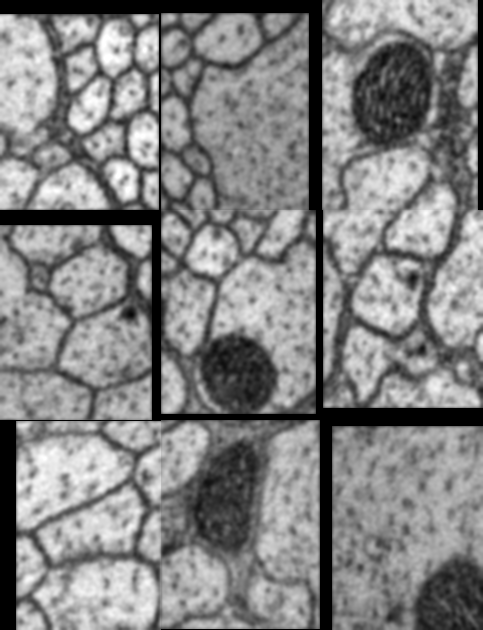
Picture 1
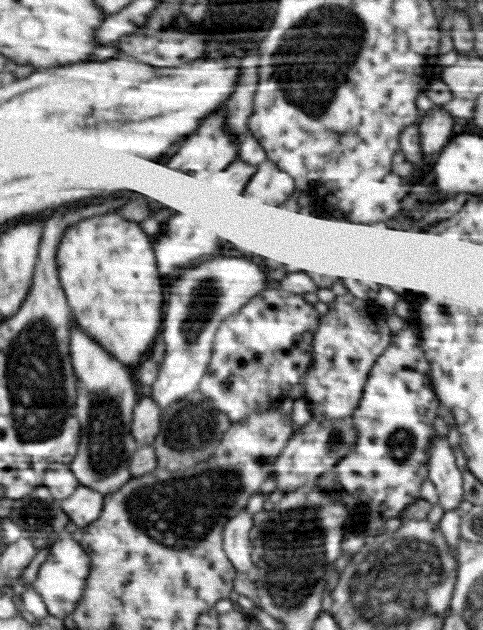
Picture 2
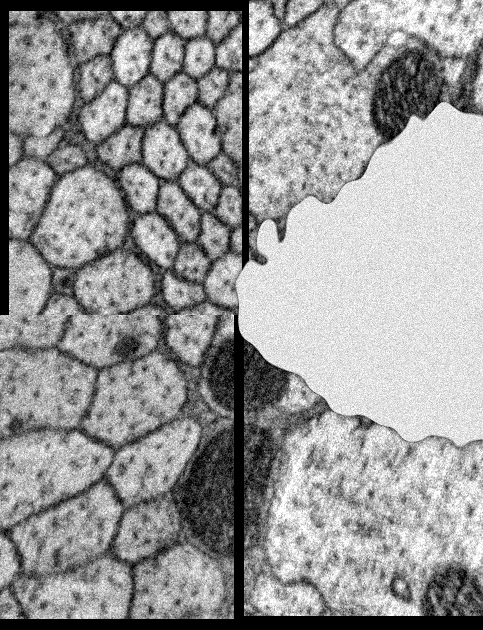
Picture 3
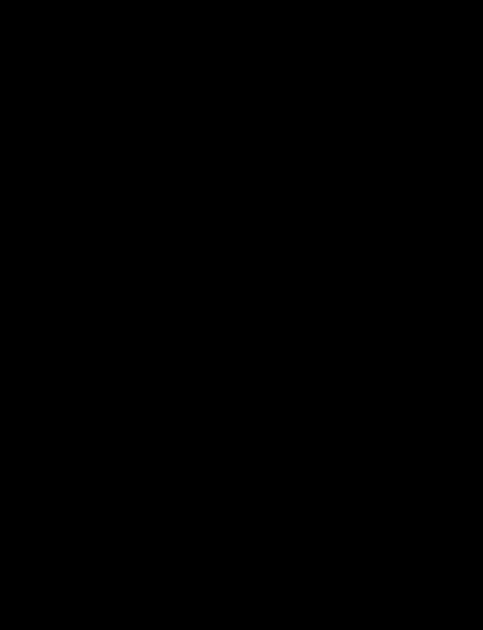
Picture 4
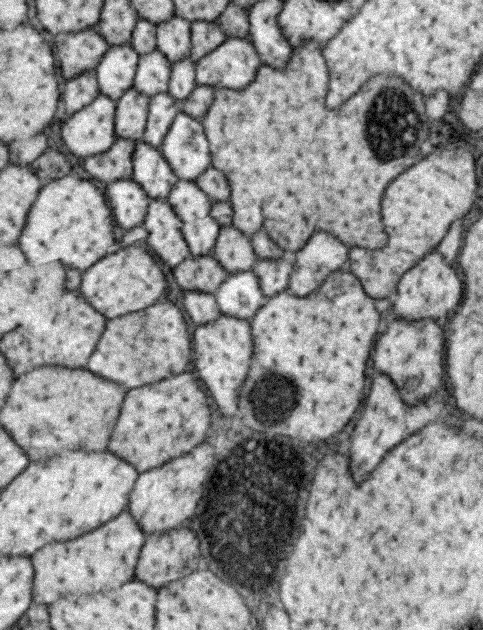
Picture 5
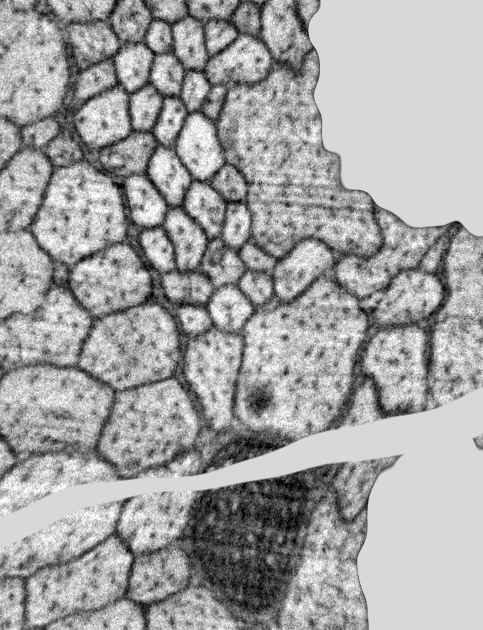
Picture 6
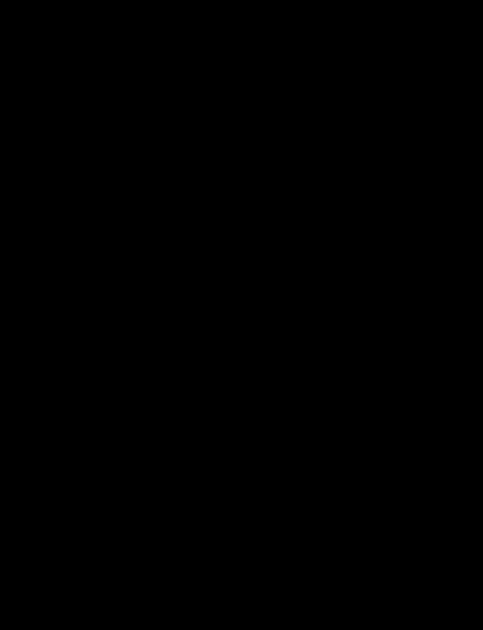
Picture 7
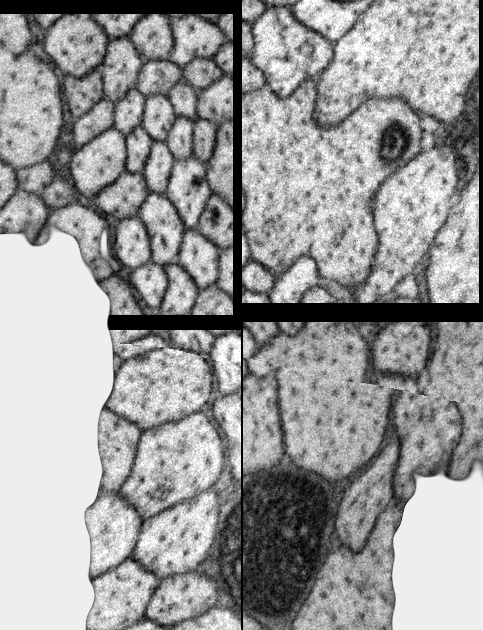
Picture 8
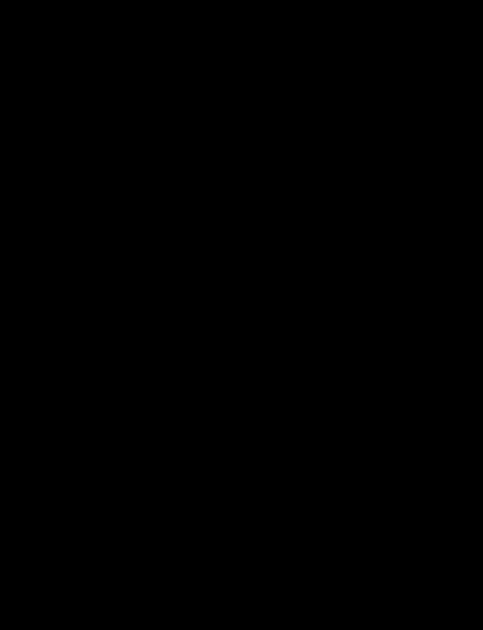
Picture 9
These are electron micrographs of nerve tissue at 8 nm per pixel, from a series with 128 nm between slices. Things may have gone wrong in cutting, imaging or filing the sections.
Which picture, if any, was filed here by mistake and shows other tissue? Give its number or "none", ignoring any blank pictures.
2

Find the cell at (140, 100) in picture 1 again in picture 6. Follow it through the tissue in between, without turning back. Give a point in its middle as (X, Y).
(144, 106)

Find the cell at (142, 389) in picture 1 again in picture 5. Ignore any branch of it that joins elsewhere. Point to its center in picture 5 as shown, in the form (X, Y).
(160, 422)

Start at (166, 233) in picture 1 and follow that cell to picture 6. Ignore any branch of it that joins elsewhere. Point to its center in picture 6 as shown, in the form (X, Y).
(187, 288)

